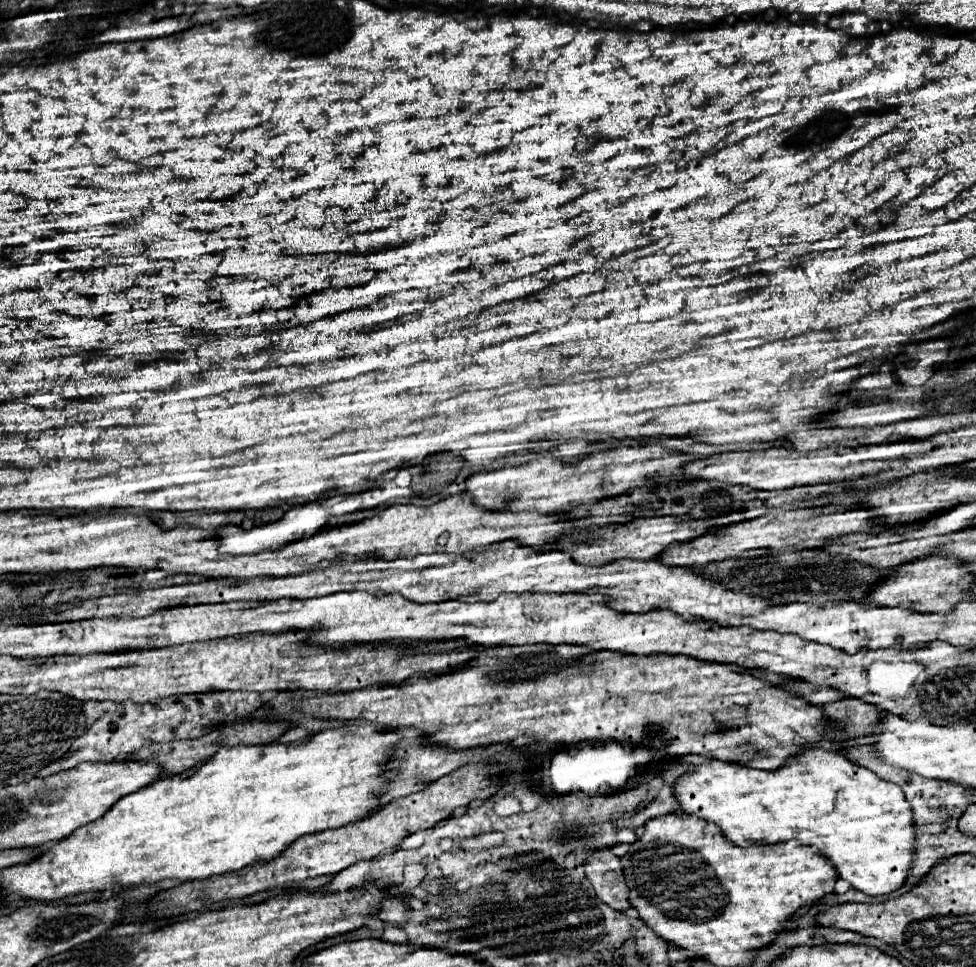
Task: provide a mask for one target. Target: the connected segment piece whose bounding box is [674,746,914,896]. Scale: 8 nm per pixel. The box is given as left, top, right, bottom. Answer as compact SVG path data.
M812 746L812 750L804 750L804 754L796 754L796 758L788 758L788 762L784 766L780 766L778 770L754 770L736 762L720 762L716 758L712 758L706 764L700 766L692 766L690 772L682 774L676 782L674 782L674 798L680 804L680 810L684 814L694 814L702 820L708 820L716 826L722 828L722 834L728 842L736 844L736 846L750 846L750 844L774 844L774 842L786 842L786 840L800 840L806 846L816 846L824 856L830 858L830 862L834 864L836 872L840 878L844 878L846 882L850 882L856 890L870 894L870 896L882 896L882 894L890 894L892 890L900 888L908 876L908 868L912 862L912 850L914 850L914 828L912 828L912 808L906 802L900 786L890 784L880 780L874 772L870 772L868 768L860 768L852 762L848 762L842 754L832 754L830 750Z

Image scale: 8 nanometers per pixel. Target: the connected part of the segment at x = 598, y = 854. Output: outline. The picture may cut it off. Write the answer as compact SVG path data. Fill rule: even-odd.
M610 848L594 850L582 864L582 870L596 890L596 896L614 910L626 910L628 886L622 876L622 864Z

